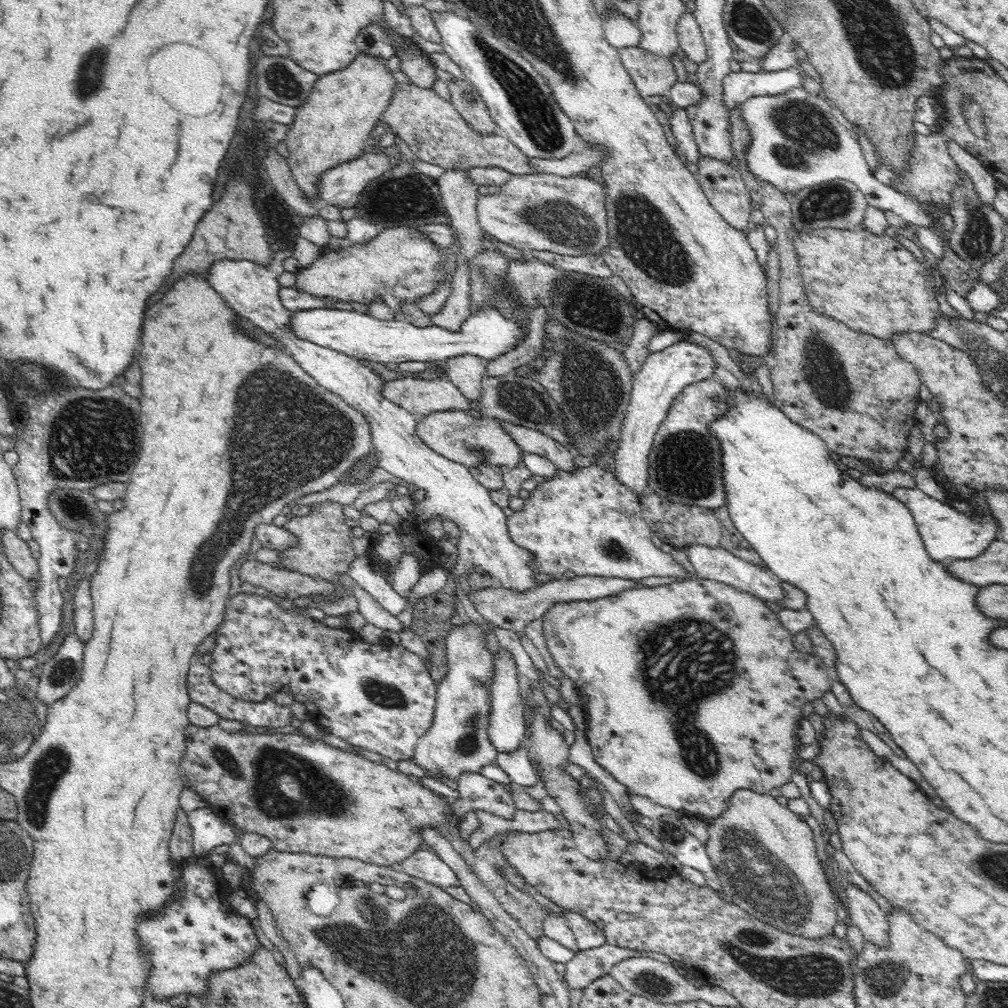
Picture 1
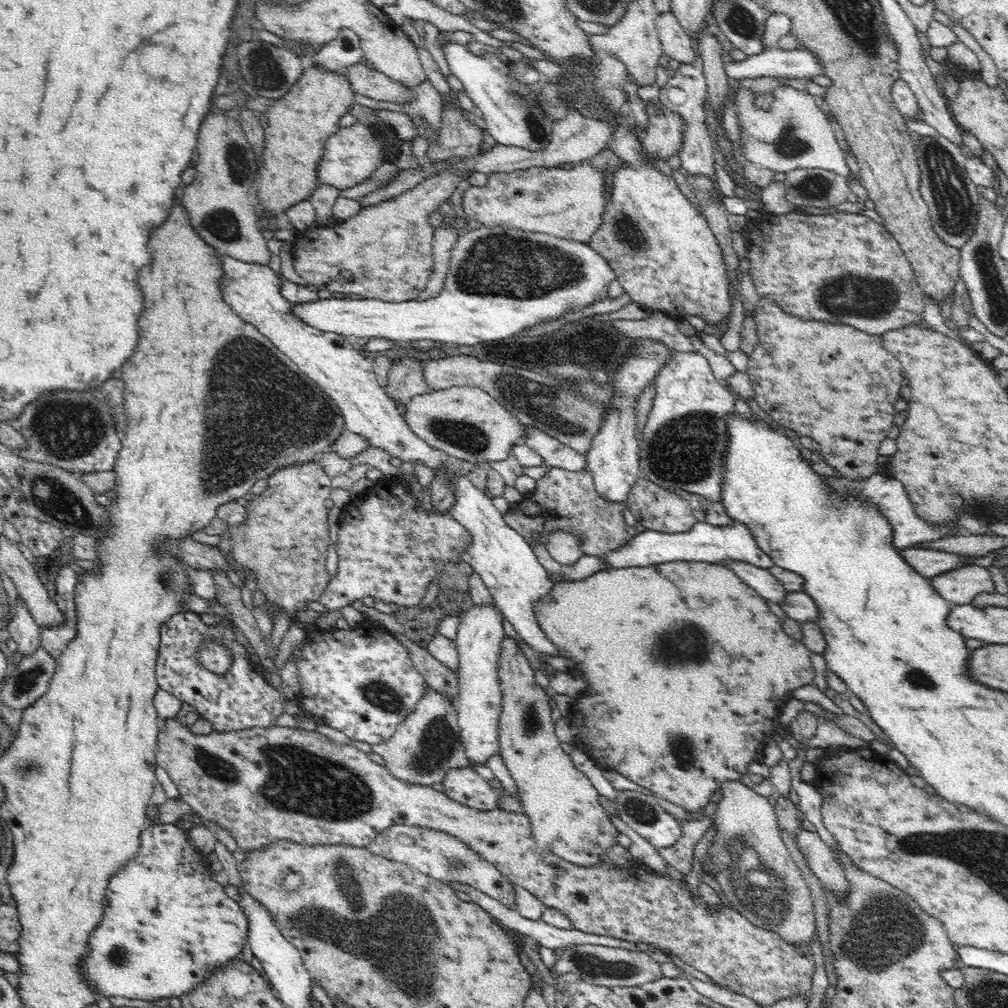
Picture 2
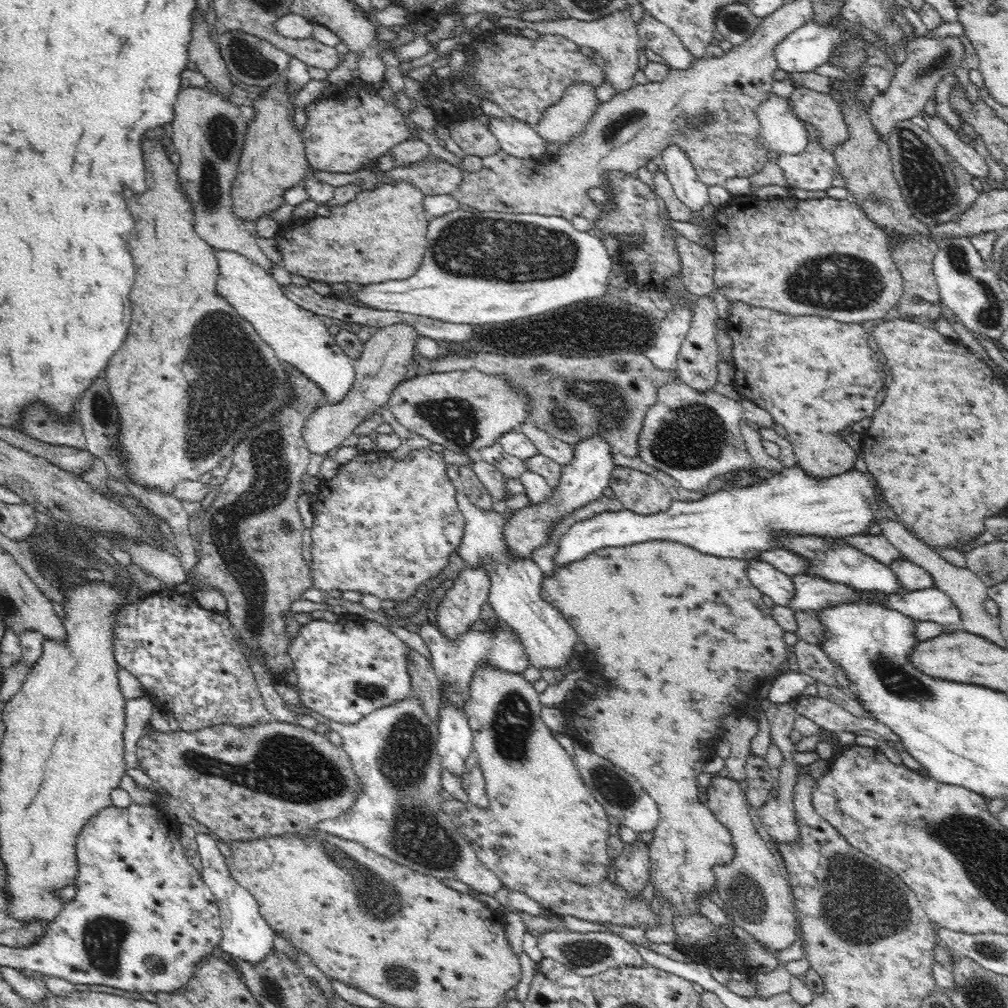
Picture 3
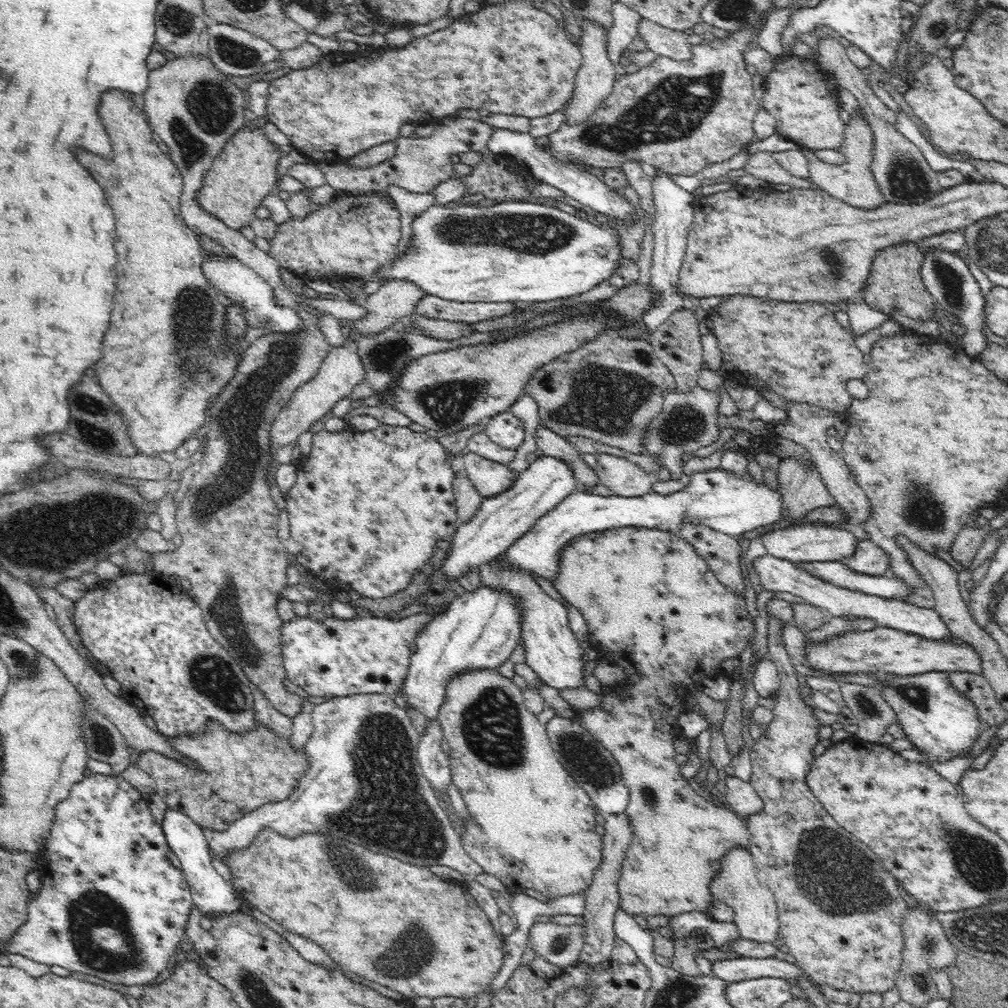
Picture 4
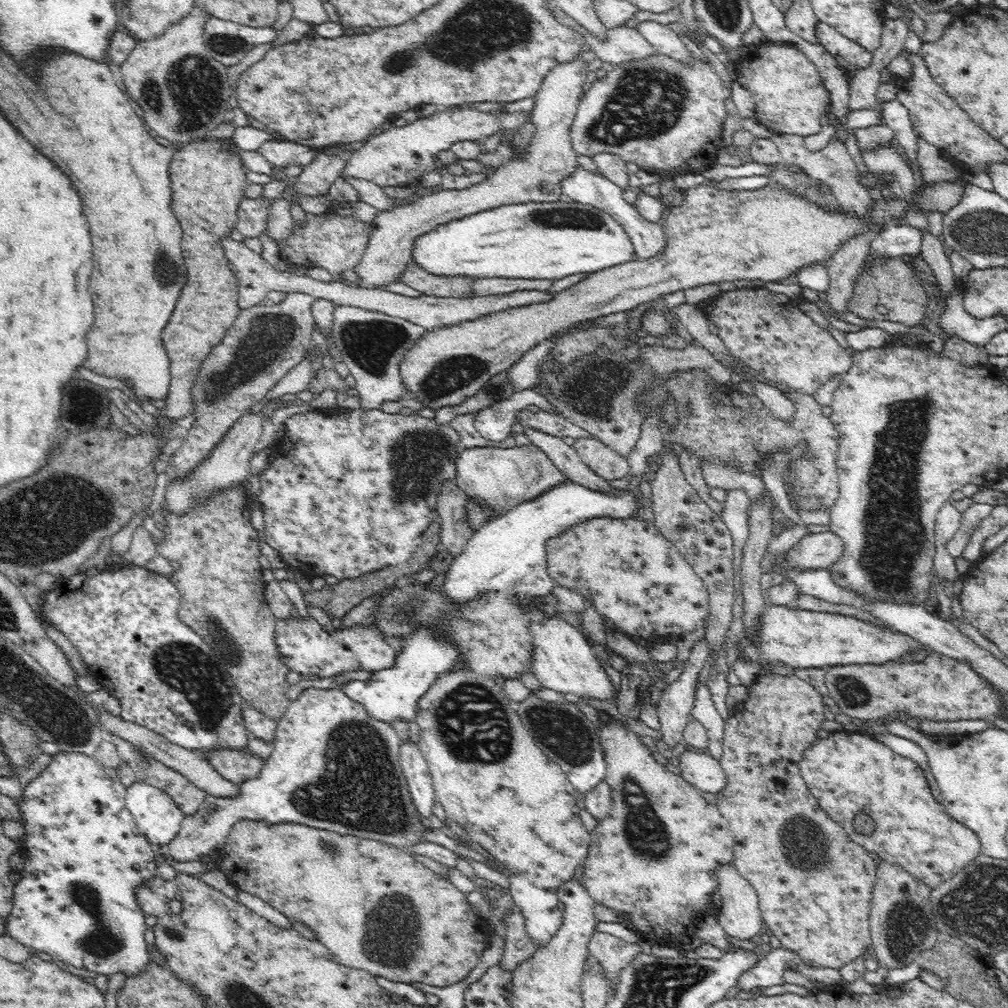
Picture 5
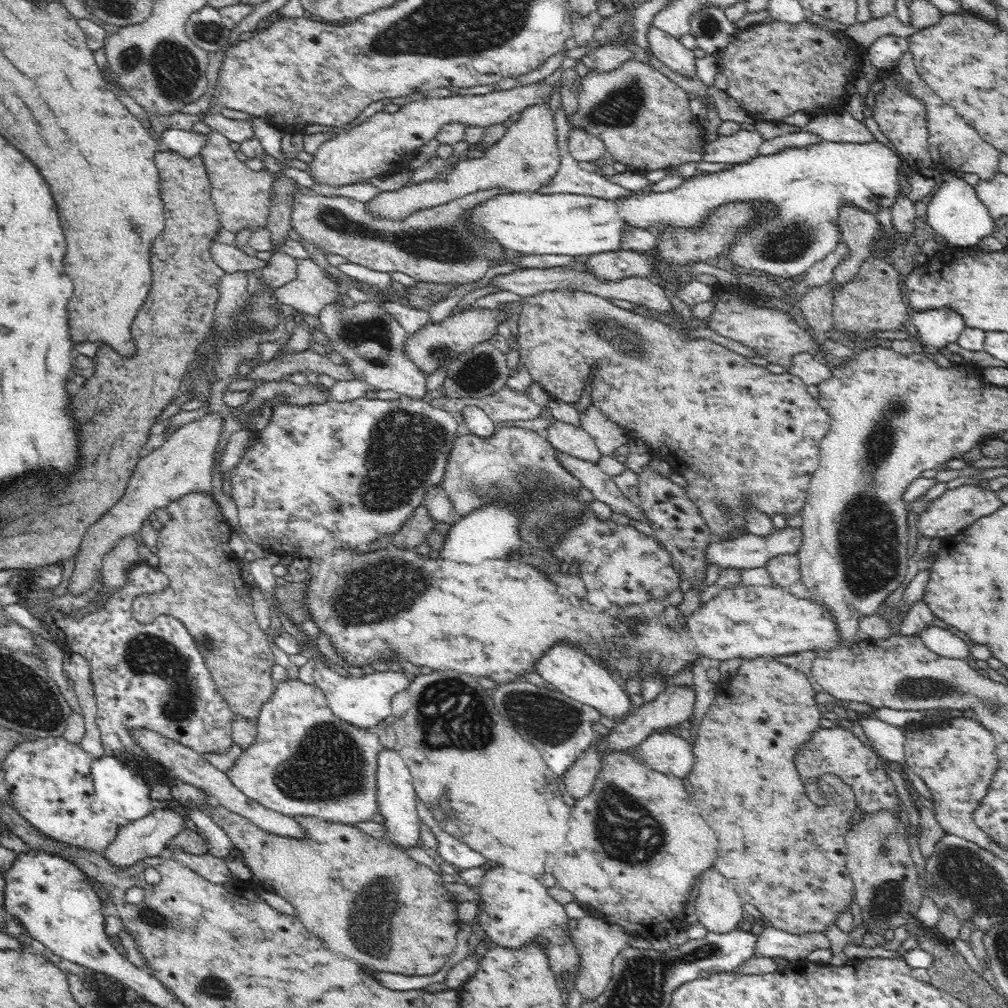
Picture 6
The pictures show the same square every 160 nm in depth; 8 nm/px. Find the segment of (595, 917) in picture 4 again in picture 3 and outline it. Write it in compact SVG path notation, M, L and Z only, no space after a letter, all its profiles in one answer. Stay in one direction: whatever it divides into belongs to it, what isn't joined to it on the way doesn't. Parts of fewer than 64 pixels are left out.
M644 843L627 846L613 862L615 882L622 884L630 895L647 890L651 880L650 859L649 848Z

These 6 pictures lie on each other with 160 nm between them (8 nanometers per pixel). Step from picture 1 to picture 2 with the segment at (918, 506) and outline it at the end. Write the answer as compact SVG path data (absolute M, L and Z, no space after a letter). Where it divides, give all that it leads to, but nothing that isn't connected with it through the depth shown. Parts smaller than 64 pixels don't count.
M876 473L872 476L862 478L858 482L852 479L838 479L828 477L829 485L835 488L839 494L853 494L858 498L865 498L868 502L873 502L879 506L881 513L890 521L895 530L895 545L902 549L922 548L926 544L942 541L947 538L959 535L957 524L929 524L924 519L920 519L913 510L912 502L908 499L907 492L904 491L903 484L893 477L884 476L883 473Z

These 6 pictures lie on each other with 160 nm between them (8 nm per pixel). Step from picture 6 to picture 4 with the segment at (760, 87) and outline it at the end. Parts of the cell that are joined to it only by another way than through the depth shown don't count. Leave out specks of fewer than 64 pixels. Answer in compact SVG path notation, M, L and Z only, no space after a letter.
M792 55L792 58L782 58L776 68L778 70L766 78L763 106L776 120L778 133L811 151L840 149L846 125L838 113L839 100L836 93L830 92L822 80L822 76L827 74L824 67Z

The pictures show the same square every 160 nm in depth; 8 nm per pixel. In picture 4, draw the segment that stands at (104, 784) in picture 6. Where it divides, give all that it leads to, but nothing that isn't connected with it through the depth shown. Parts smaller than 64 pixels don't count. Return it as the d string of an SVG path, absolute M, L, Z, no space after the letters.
M170 810L170 814L166 814L166 820L162 822L162 831L164 831L166 842L173 850L172 855L177 856L179 864L182 864L181 870L183 870L183 874L187 876L187 881L191 885L194 903L200 907L202 915L221 913L222 911L237 911L238 909L246 911L246 903L238 895L236 888L212 866L212 853L200 828L188 816L184 816L176 810Z

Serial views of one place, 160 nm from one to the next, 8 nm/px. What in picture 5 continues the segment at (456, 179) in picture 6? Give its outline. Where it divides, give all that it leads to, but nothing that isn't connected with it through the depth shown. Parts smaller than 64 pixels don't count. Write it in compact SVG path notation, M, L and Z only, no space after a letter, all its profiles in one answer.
M576 58L558 65L544 77L544 82L540 85L542 90L536 95L534 110L530 113L531 120L536 126L536 134L530 145L525 148L527 159L510 160L505 166L490 172L488 181L469 189L444 189L417 197L413 203L393 211L378 211L372 224L374 230L369 245L355 268L359 278L358 288L385 290L386 285L390 283L404 283L400 272L408 268L408 262L413 258L415 240L424 233L432 232L438 225L510 203L559 201L563 193L562 180L580 166L569 128L577 113L577 106L586 93L584 88L588 84L587 78L591 72L589 63Z

